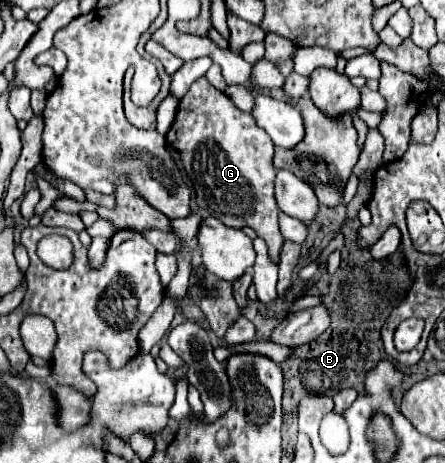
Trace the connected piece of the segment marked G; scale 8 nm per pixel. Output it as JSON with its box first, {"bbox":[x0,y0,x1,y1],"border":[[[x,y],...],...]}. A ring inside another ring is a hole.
{"bbox":[167,76,285,264],"border":[[[203,76],[179,100],[177,118],[167,132],[167,144],[181,154],[181,162],[197,194],[197,206],[227,226],[251,226],[269,244],[269,256],[277,264],[285,238],[279,232],[279,208],[273,196],[275,168],[271,158],[275,146],[267,132],[255,124],[253,116],[235,108],[231,98],[215,90]]]}

